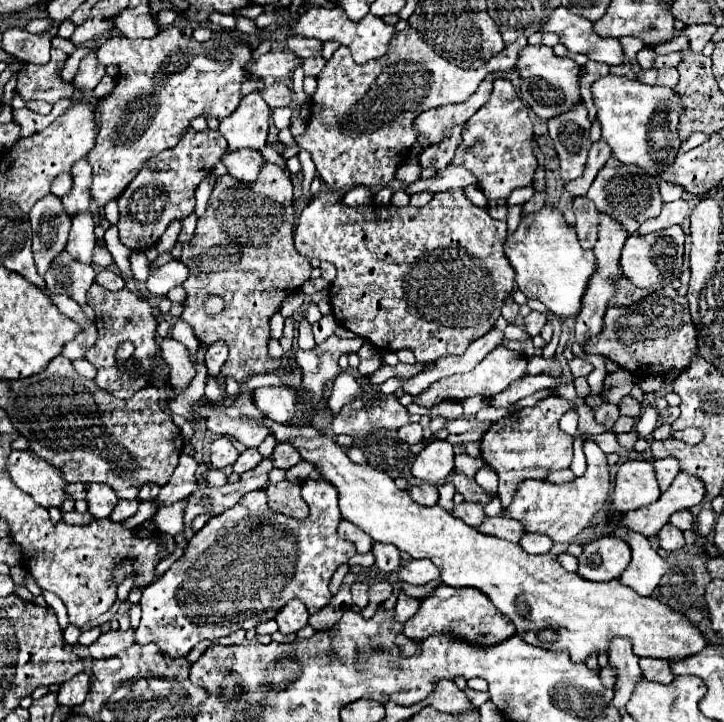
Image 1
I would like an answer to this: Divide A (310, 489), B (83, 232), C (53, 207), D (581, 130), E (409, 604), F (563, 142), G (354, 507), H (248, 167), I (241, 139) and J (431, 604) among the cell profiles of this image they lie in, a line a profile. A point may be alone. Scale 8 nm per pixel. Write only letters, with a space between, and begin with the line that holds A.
A
B
C
D F
E
G
H
I
J

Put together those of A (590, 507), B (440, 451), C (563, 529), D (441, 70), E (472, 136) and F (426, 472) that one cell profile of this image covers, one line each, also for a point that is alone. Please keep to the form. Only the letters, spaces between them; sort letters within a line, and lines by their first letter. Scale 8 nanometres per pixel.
A C
B F
D
E

